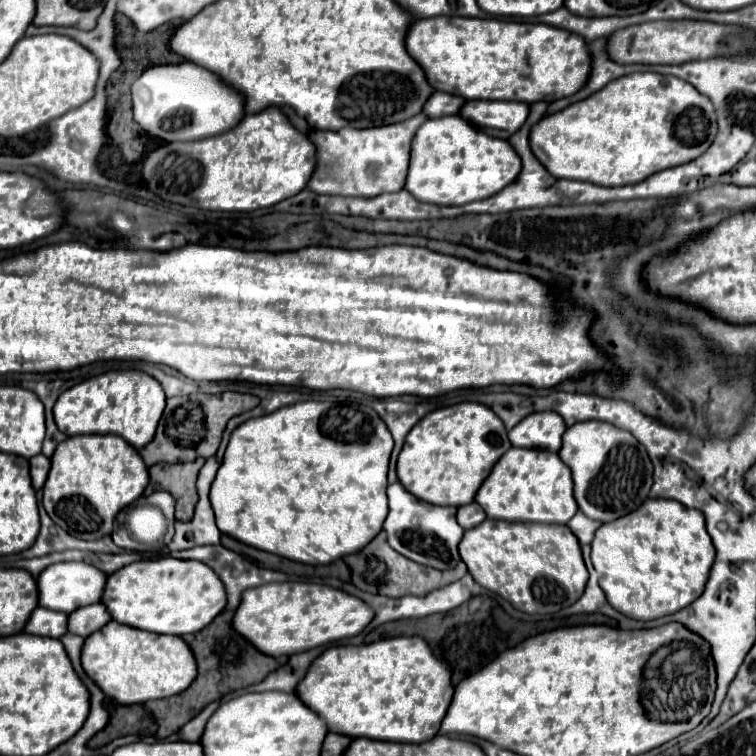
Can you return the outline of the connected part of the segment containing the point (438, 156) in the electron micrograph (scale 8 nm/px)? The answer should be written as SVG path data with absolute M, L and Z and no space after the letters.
M441 116L421 124L411 140L411 162L405 190L419 202L437 206L463 206L483 200L503 190L521 170L521 158L509 142L489 138L481 130L469 126L463 118Z

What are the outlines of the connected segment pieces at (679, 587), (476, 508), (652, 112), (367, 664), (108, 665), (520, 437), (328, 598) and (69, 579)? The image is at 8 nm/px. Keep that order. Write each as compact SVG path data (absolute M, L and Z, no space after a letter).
M645 500L635 512L603 524L597 530L591 548L591 560L599 574L599 586L603 588L609 604L633 620L655 620L689 606L697 600L697 596L701 596L715 560L715 548L705 530L703 514L681 506L677 500Z
M471 502L471 504L465 504L465 506L459 506L457 508L457 522L463 530L469 530L469 528L475 528L477 524L481 524L485 520L485 512L483 508L477 504L477 502Z
M635 72L609 82L609 86L601 88L581 102L575 102L551 116L541 118L531 128L529 146L533 156L555 178L587 180L599 186L625 186L637 184L659 170L695 160L709 148L715 132L717 122L711 100L699 94L689 82L655 72Z
M419 636L385 638L361 646L331 646L297 684L297 698L321 714L329 732L391 742L431 740L449 708L451 674Z
M113 620L85 638L81 666L85 674L119 704L143 704L179 694L197 676L195 658L181 638L149 634Z
M535 412L509 430L509 440L519 448L541 448L557 452L561 448L561 436L565 428L567 426L557 412Z
M273 582L257 586L253 590L245 590L245 594L241 596L241 606L237 606L233 614L233 628L243 638L247 638L259 652L267 656L291 656L329 642L357 636L371 620L373 620L373 610L363 600L349 596L341 590L335 590L331 586L309 584L309 582Z
M59 562L53 566L47 566L39 576L37 576L37 590L39 590L39 606L57 610L57 612L73 612L79 606L95 604L101 598L103 586L105 586L107 574L97 570L91 564L85 562Z

